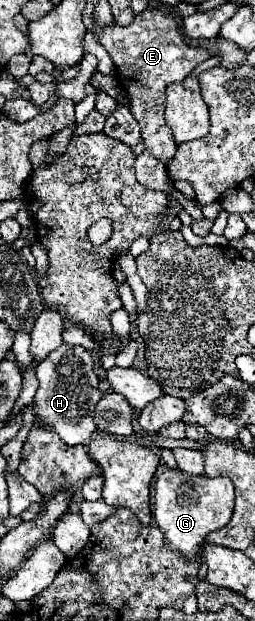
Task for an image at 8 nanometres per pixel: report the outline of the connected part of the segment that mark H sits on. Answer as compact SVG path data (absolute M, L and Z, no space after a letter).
M62 342L54 352L50 352L36 368L36 376L40 380L38 392L34 396L36 418L40 424L50 424L56 434L66 444L84 444L96 430L94 424L94 408L100 400L98 376L92 368L92 358L86 348Z

